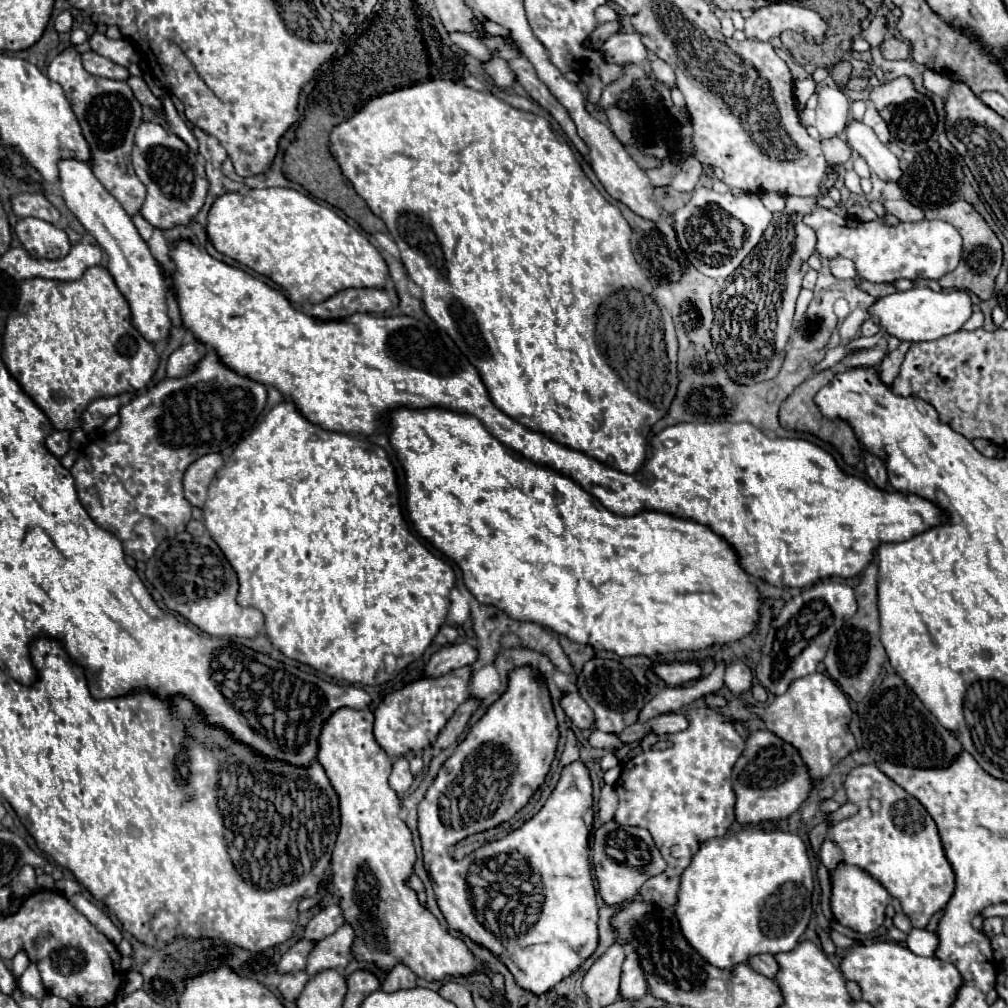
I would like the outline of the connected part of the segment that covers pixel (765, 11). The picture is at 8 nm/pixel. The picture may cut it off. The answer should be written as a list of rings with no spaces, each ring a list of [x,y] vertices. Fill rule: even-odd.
[[[787,2],[759,8],[751,18],[745,20],[745,34],[747,38],[755,40],[773,40],[783,30],[795,30],[809,42],[819,44],[823,40],[825,28],[827,24],[819,18],[817,12]]]

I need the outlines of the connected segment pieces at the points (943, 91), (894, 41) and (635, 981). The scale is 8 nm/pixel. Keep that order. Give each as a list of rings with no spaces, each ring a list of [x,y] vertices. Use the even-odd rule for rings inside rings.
[[[925,70],[923,72],[923,82],[925,82],[925,88],[939,94],[939,96],[947,96],[949,94],[949,88],[955,84],[953,80],[945,78],[943,74],[937,74],[933,70]]]
[[[887,36],[881,44],[881,52],[889,60],[905,60],[909,58],[909,44],[895,36]]]
[[[637,950],[629,952],[623,962],[621,972],[621,996],[629,1000],[641,1000],[649,992],[649,984],[645,982],[645,974],[641,970],[641,962],[637,962]]]

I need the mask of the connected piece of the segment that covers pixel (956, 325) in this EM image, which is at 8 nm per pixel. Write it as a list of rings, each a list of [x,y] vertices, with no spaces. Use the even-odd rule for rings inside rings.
[[[917,286],[907,292],[895,292],[891,296],[879,298],[869,312],[871,316],[877,316],[881,328],[887,334],[909,342],[929,342],[959,332],[963,324],[971,318],[973,304],[965,290],[935,292],[927,286]]]

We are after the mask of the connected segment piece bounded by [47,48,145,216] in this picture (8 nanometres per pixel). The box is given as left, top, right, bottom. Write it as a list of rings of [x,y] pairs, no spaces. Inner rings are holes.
[[[67,48],[65,52],[57,54],[47,68],[47,76],[53,82],[61,84],[67,100],[71,102],[75,116],[79,118],[83,136],[91,146],[91,154],[93,154],[91,168],[97,180],[107,188],[107,192],[113,198],[121,202],[121,206],[125,206],[125,212],[129,216],[139,214],[145,200],[145,186],[131,170],[131,148],[133,148],[133,136],[137,126],[141,124],[143,112],[131,88],[127,86],[127,82],[107,80],[85,72],[81,64],[81,56],[75,48]]]

